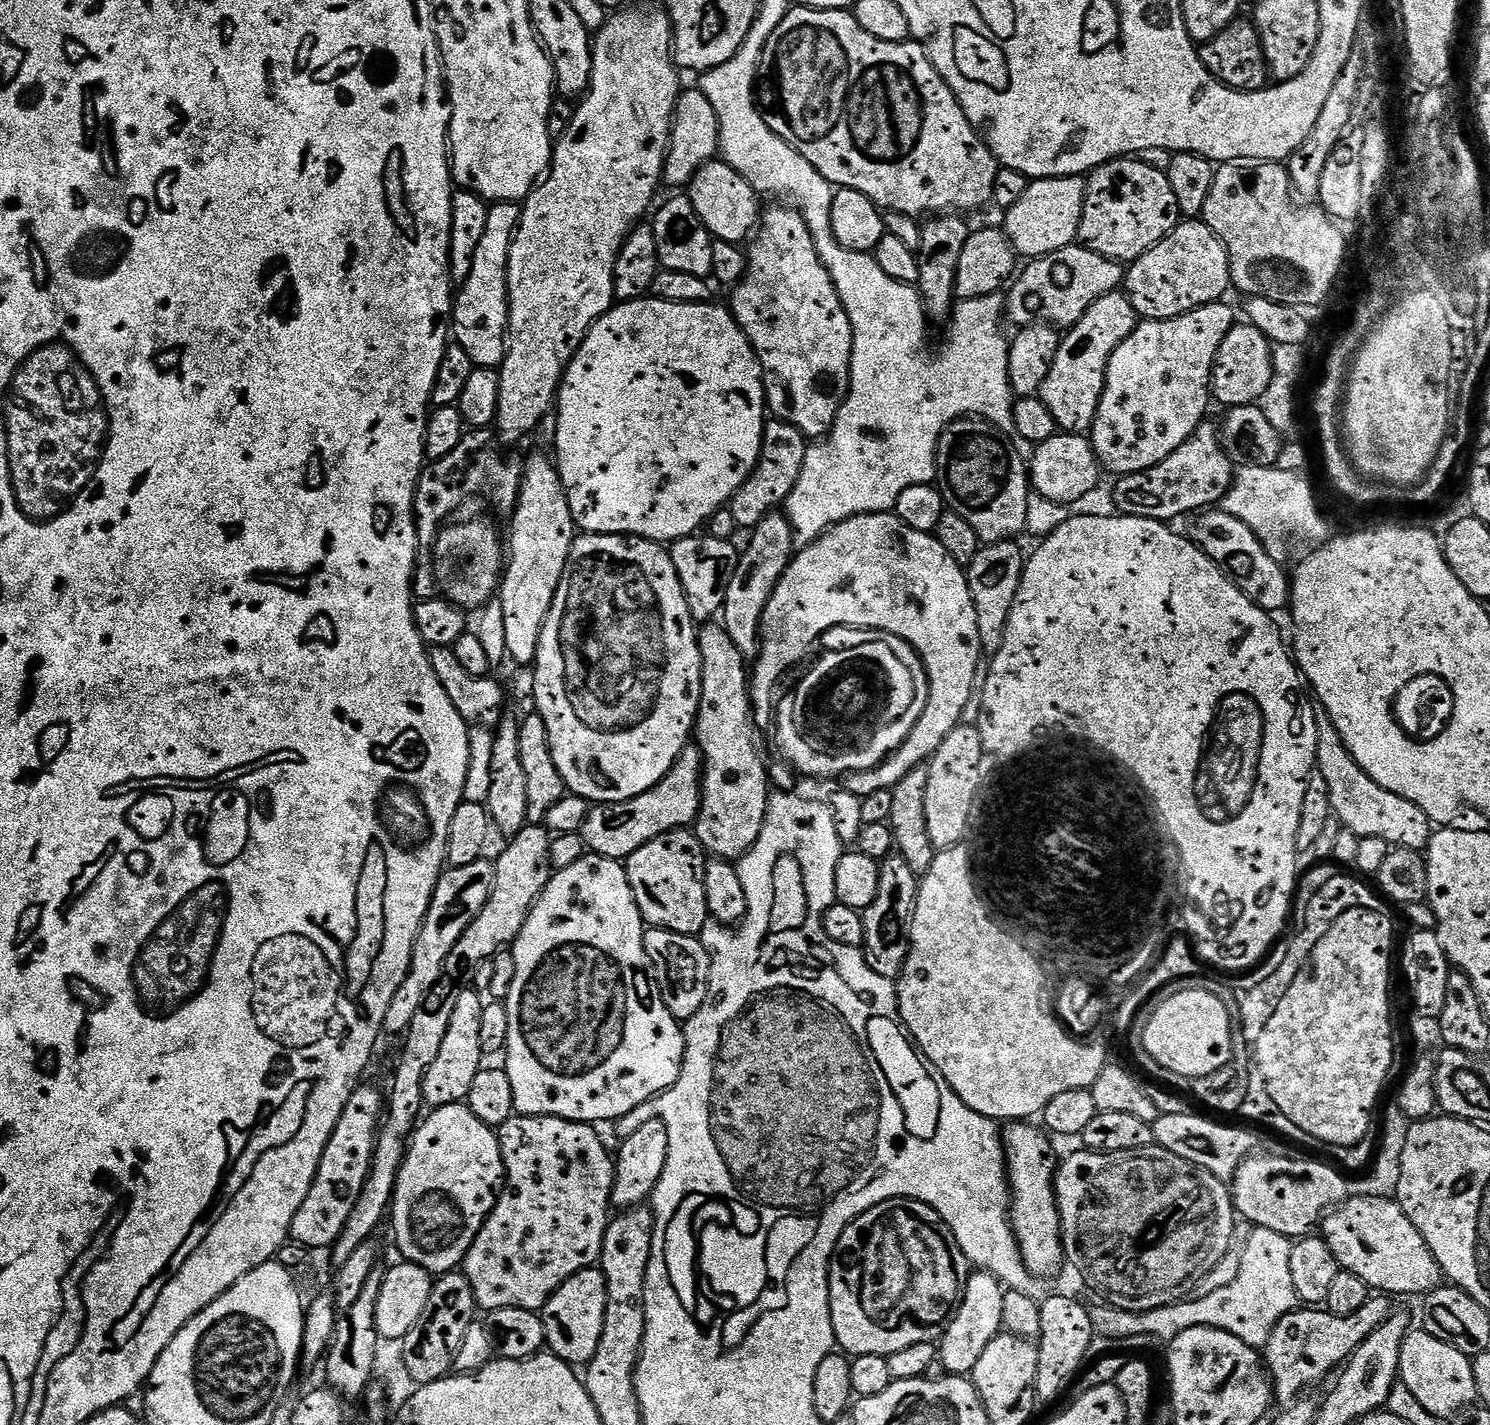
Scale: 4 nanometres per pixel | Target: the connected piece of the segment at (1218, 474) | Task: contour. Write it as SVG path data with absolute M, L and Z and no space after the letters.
M1205 422L1196 427L1194 434L1190 434L1174 454L1158 462L1158 466L1119 477L1112 500L1116 503L1115 511L1121 516L1176 522L1172 520L1187 512L1196 514L1219 505L1230 490L1233 475L1234 465L1220 444L1217 425Z

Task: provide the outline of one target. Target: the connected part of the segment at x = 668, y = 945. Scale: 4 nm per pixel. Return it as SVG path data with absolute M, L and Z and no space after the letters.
M653 927L645 931L644 945L650 971L660 986L662 1002L666 1002L666 1010L670 1010L670 1014L674 1014L674 1018L681 1022L694 1018L702 1002L706 1002L710 982L710 958L704 945L697 937Z

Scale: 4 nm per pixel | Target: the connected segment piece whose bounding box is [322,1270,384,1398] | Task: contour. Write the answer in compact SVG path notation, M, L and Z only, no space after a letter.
M377 1270L366 1278L366 1286L362 1286L362 1294L358 1294L358 1302L346 1309L348 1324L337 1323L336 1333L332 1335L332 1345L328 1348L328 1355L323 1361L322 1369L328 1375L326 1381L329 1389L335 1390L341 1397L363 1397L368 1391L368 1385L373 1383L376 1372L376 1359L380 1356L382 1341L376 1325L376 1311L378 1310L378 1290L382 1290L384 1272Z

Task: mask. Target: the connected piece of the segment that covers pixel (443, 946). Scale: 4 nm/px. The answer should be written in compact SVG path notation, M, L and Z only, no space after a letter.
M478 859L470 862L470 866L445 867L440 874L440 881L436 884L436 889L432 895L432 901L428 907L428 913L424 919L424 925L420 927L418 938L414 942L414 950L410 958L410 970L398 986L398 994L390 1001L390 1010L386 1010L384 1019L384 1032L387 1035L399 1037L407 1032L414 1013L422 1002L426 1002L426 994L438 982L442 974L442 966L446 962L446 954L454 950L458 938L466 934L466 926L482 914L482 906L490 898L490 890L494 890L494 874L496 865L491 860Z

